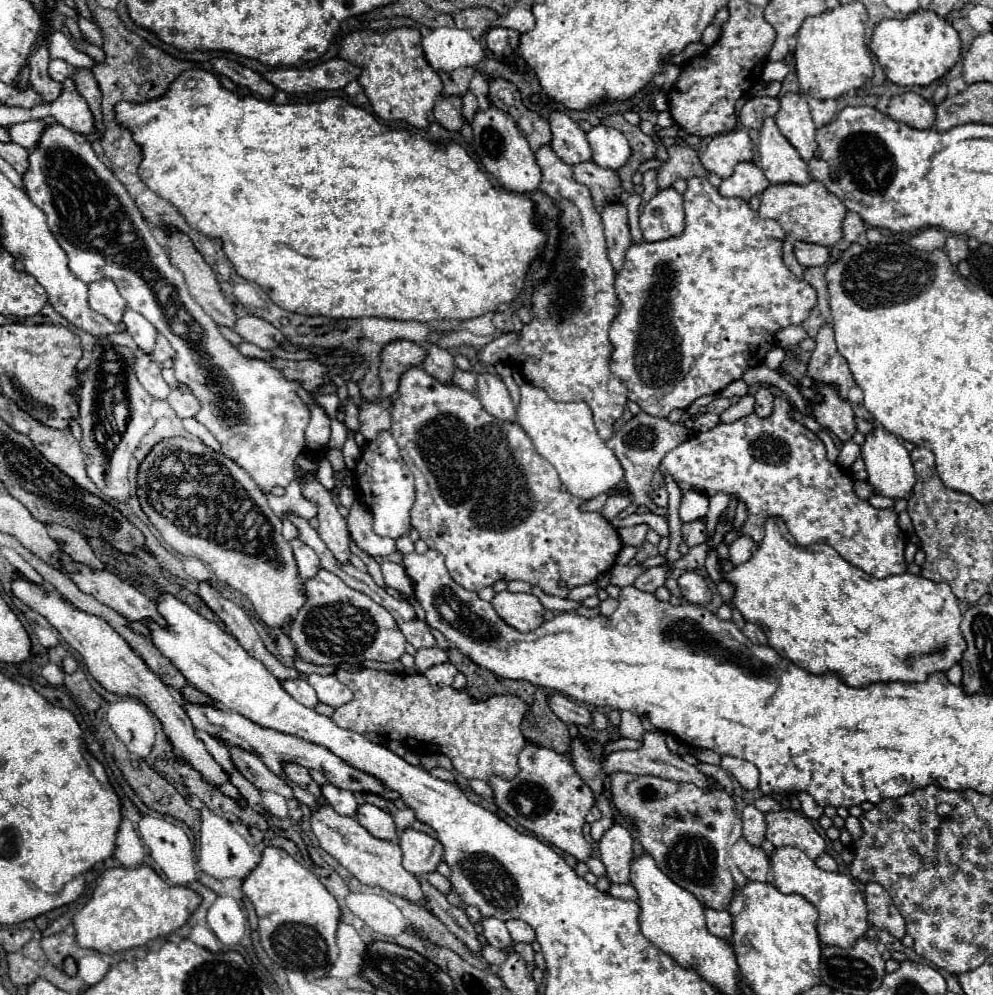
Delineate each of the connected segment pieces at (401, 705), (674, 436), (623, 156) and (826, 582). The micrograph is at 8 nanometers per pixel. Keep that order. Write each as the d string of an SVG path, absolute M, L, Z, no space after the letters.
M364 669L358 673L350 671L336 671L336 677L340 683L344 683L352 693L354 699L342 707L336 707L332 721L342 725L344 729L356 731L356 733L378 733L384 739L396 739L404 743L408 749L412 749L418 755L428 753L442 753L452 761L454 771L464 775L466 779L482 779L486 781L490 775L498 775L504 779L514 779L518 773L518 753L526 745L524 735L520 733L520 721L528 709L528 705L514 697L514 695L496 695L488 701L474 701L466 695L466 691L454 691L452 687L434 689L424 675L408 675L408 673L388 673L388 671L376 671L376 669Z
M640 413L636 415L634 419L630 419L628 423L624 423L610 441L606 441L606 445L614 451L614 455L618 457L622 469L624 469L624 481L628 483L630 491L632 491L631 497L624 496L610 496L603 509L602 514L609 521L618 516L625 508L631 505L650 507L652 511L656 513L666 513L666 509L660 509L652 503L650 499L650 481L652 481L652 473L660 467L660 461L664 459L664 455L672 449L672 447L678 447L680 443L684 443L688 439L688 429L684 425L678 425L678 423L670 423L668 419L658 419L658 417L652 417L648 413Z
M600 123L586 133L586 139L592 147L592 161L600 167L618 169L630 157L630 145L626 137L614 127Z
M768 517L764 521L764 539L758 543L752 559L748 563L742 565L734 565L730 559L720 559L718 561L718 569L722 575L722 581L726 581L728 585L734 587L734 595L732 595L732 607L738 609L742 613L742 617L750 623L760 625L766 631L768 637L768 645L772 649L778 651L778 655L790 659L792 663L796 663L798 667L804 667L806 671L812 671L814 675L822 675L828 671L834 671L836 675L840 675L840 679L852 687L862 687L868 683L886 683L886 681L926 681L932 673L936 671L948 671L956 661L962 659L964 651L966 651L966 641L960 633L960 621L962 621L962 611L958 607L958 599L952 595L950 587L946 583L932 583L928 579L924 579L922 575L912 575L912 573L902 573L902 575L890 575L886 579L874 579L868 573L860 571L858 567L850 565L848 561L844 561L838 551L834 547L830 547L828 543L814 543L810 547L798 545L794 541L794 537L790 535L786 523L780 517Z

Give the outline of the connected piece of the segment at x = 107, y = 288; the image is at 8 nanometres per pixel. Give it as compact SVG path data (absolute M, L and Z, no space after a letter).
M100 279L88 285L90 289L90 307L110 319L112 323L122 321L122 313L126 309L126 299L120 297L116 285L110 279Z

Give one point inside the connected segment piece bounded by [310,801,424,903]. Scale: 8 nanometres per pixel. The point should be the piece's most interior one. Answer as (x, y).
(375, 862)

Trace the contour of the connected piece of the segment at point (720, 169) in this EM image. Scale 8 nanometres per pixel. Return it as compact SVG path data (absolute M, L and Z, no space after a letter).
M734 129L730 133L712 137L698 157L708 173L716 173L726 179L732 175L738 163L752 159L752 141L744 129Z

